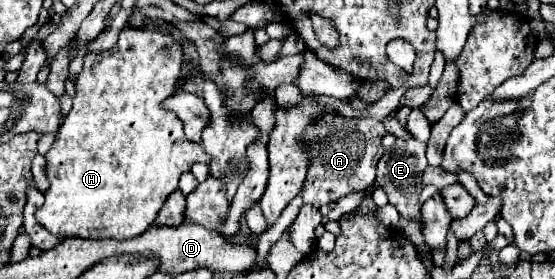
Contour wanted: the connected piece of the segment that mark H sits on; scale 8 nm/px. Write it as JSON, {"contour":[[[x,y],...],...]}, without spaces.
{"contour":[[[126,27],[120,33],[120,41],[118,41],[118,51],[106,51],[106,53],[88,53],[84,57],[84,69],[78,75],[76,81],[76,97],[74,97],[74,107],[68,113],[68,117],[64,119],[64,123],[60,125],[60,131],[56,133],[56,139],[50,147],[50,151],[46,153],[46,173],[48,173],[48,181],[50,181],[50,189],[44,193],[46,201],[44,205],[36,211],[36,219],[54,235],[68,235],[68,237],[82,237],[82,239],[132,239],[136,235],[142,235],[156,219],[158,211],[162,209],[164,201],[168,199],[170,193],[174,193],[178,189],[178,179],[182,173],[190,171],[192,165],[198,163],[210,163],[210,155],[202,149],[202,145],[196,145],[192,141],[188,141],[184,137],[182,131],[182,121],[172,113],[162,109],[162,101],[166,101],[168,97],[172,97],[176,93],[176,83],[184,77],[182,73],[182,65],[184,65],[184,53],[182,53],[182,45],[176,41],[172,43],[170,37],[160,35],[156,29],[132,29]]]}

